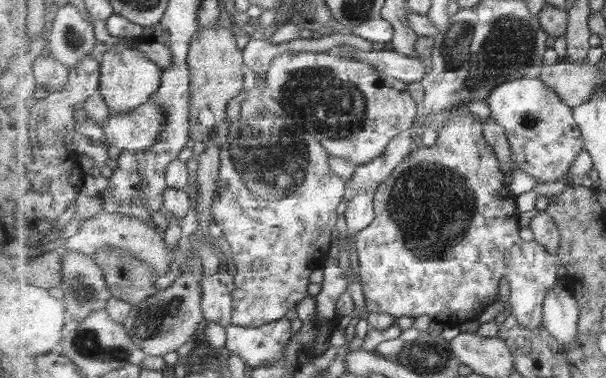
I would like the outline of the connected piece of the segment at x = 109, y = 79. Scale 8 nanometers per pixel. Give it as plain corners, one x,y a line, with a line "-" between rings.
114,45
113,47
101,58
99,92
111,108
112,114
116,115
130,112
137,106
152,100
161,87
163,70
140,50
126,48
126,45

